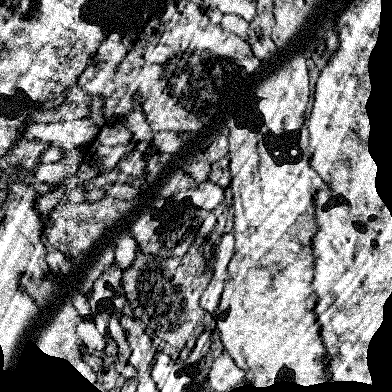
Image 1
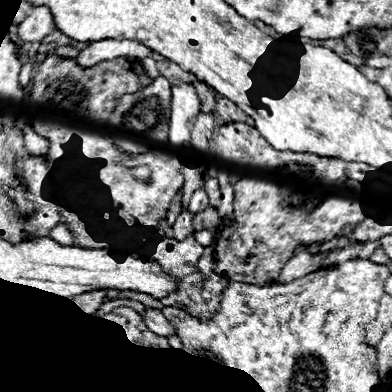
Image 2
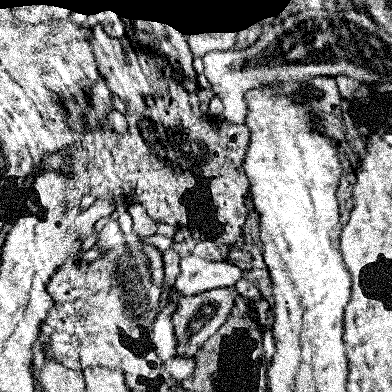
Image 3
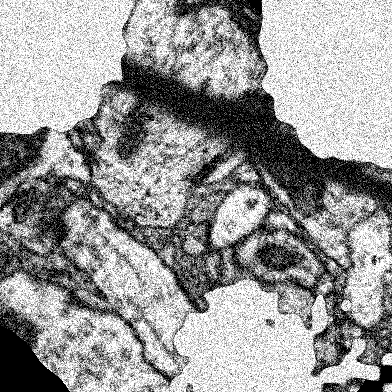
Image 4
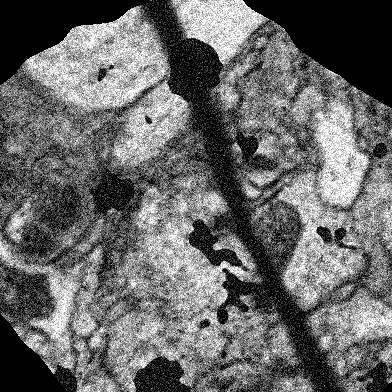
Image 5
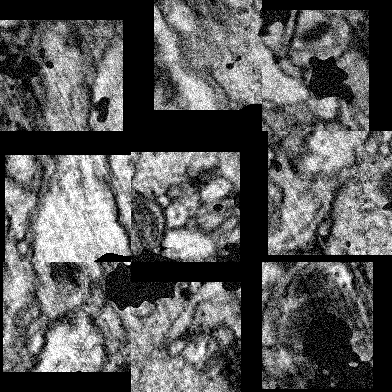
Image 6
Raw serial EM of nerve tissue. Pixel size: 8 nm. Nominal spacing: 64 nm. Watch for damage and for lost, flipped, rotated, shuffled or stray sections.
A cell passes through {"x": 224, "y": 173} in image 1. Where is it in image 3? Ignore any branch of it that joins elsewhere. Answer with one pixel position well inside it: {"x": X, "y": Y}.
{"x": 241, "y": 258}

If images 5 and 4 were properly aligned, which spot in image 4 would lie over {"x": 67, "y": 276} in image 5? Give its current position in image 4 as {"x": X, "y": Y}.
{"x": 58, "y": 161}

